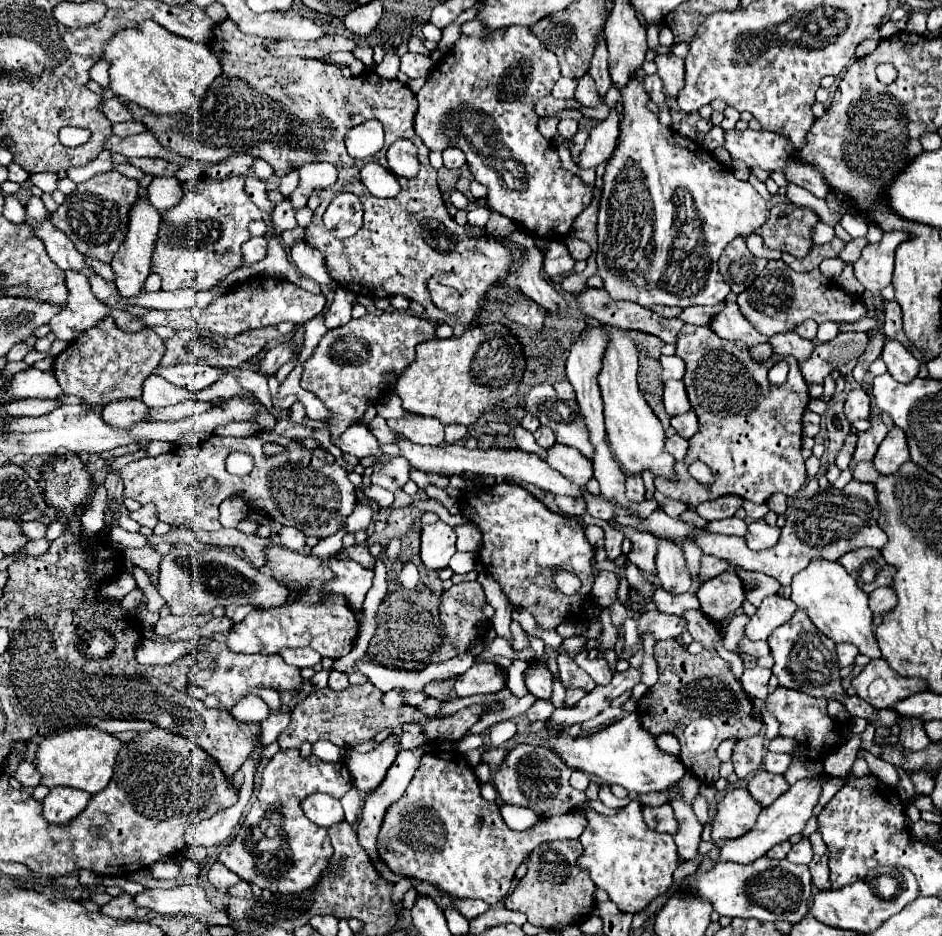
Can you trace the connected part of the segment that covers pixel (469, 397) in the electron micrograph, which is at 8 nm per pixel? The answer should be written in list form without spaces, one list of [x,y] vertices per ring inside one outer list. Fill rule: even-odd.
[[[487,323],[487,325],[473,325],[459,337],[449,339],[433,339],[417,345],[417,359],[405,369],[405,375],[397,381],[395,393],[403,401],[403,409],[417,415],[429,415],[439,419],[441,423],[461,423],[473,425],[481,413],[489,411],[493,405],[505,401],[507,397],[515,395],[519,383],[525,375],[527,357],[523,353],[521,341],[509,331],[507,325],[501,323]]]

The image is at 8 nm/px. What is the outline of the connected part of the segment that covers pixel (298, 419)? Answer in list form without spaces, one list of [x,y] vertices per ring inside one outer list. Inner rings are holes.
[[[295,403],[291,409],[289,409],[289,417],[287,417],[291,423],[303,423],[305,419],[309,419],[307,417],[307,413],[305,413],[305,407],[303,407],[303,403]]]

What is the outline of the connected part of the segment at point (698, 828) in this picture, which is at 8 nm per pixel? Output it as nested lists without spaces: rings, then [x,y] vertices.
[[[675,797],[675,799],[671,799],[671,805],[673,805],[677,821],[679,821],[679,831],[673,837],[677,851],[687,861],[695,859],[699,855],[699,841],[701,841],[703,825],[697,821],[691,805],[685,799]]]

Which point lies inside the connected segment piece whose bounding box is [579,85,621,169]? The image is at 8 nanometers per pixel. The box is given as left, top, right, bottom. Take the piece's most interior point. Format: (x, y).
(599, 146)

